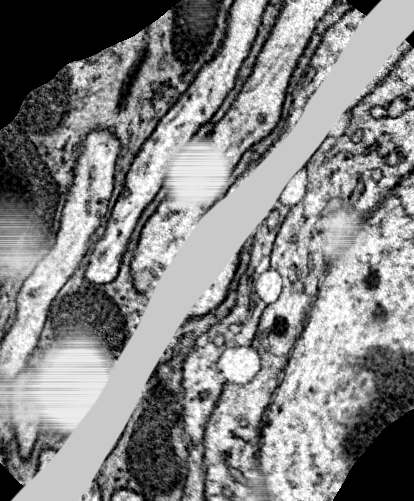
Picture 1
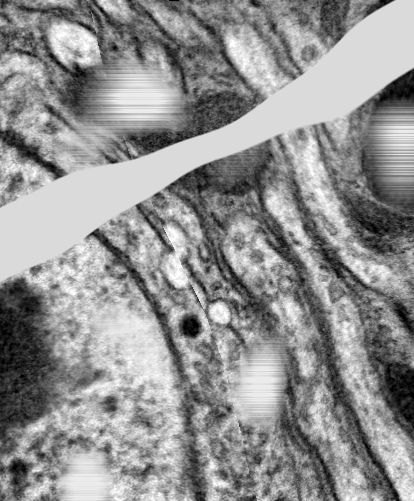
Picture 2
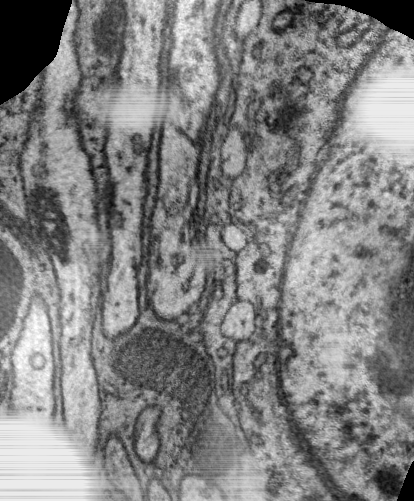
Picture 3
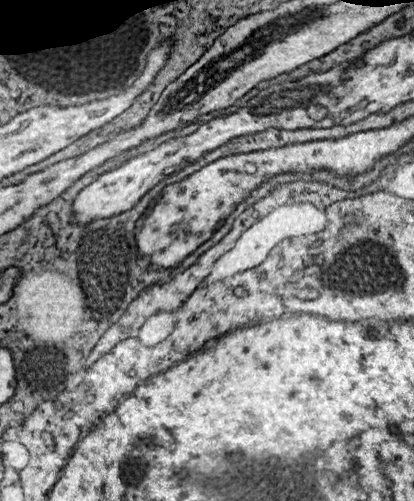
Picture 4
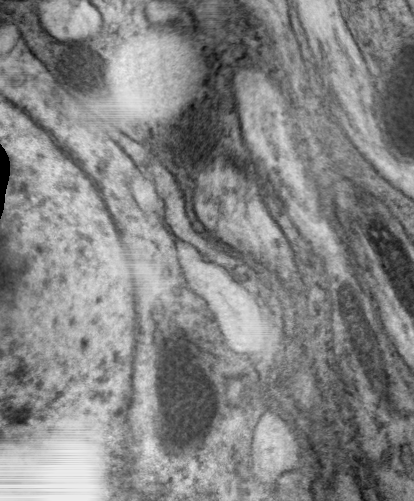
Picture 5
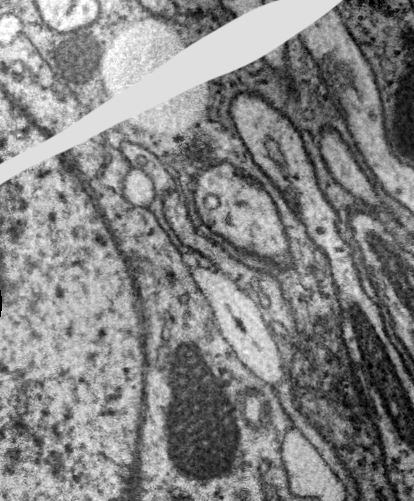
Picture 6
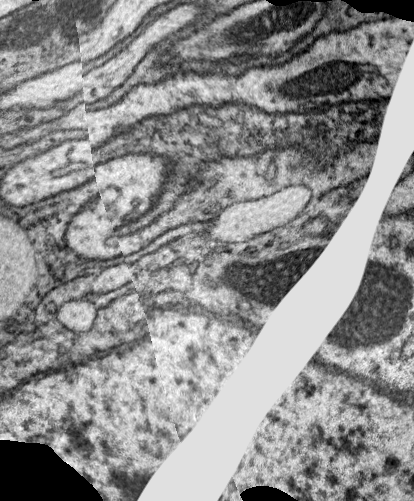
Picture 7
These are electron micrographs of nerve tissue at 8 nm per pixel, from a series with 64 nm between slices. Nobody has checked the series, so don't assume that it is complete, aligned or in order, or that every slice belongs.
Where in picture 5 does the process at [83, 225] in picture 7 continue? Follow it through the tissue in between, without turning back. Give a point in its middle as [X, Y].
[233, 211]

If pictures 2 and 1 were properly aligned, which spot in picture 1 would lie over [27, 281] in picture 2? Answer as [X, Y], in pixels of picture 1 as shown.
[335, 472]

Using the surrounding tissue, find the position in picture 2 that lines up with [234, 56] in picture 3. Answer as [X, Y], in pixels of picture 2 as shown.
[301, 450]

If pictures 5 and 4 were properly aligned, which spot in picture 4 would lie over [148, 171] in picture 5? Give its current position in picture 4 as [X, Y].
[123, 330]

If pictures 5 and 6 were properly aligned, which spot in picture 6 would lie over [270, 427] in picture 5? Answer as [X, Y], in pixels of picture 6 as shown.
[296, 451]

